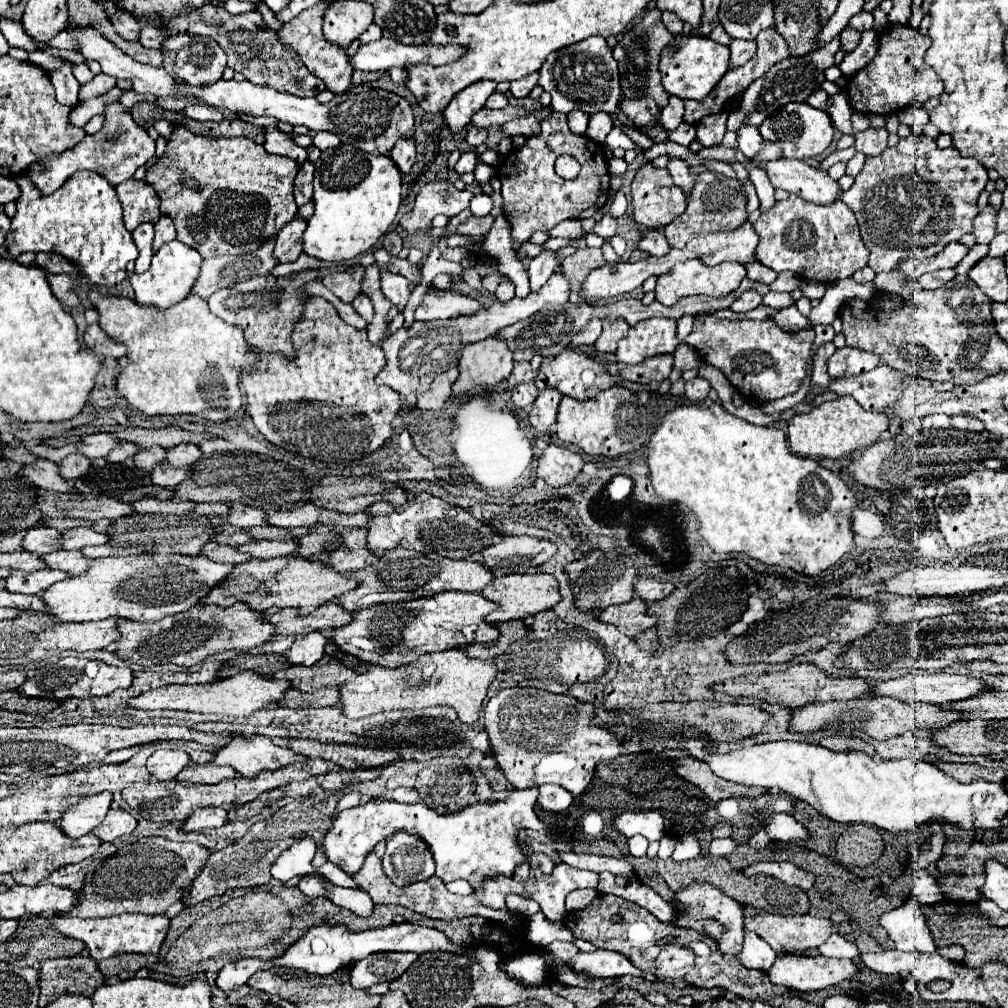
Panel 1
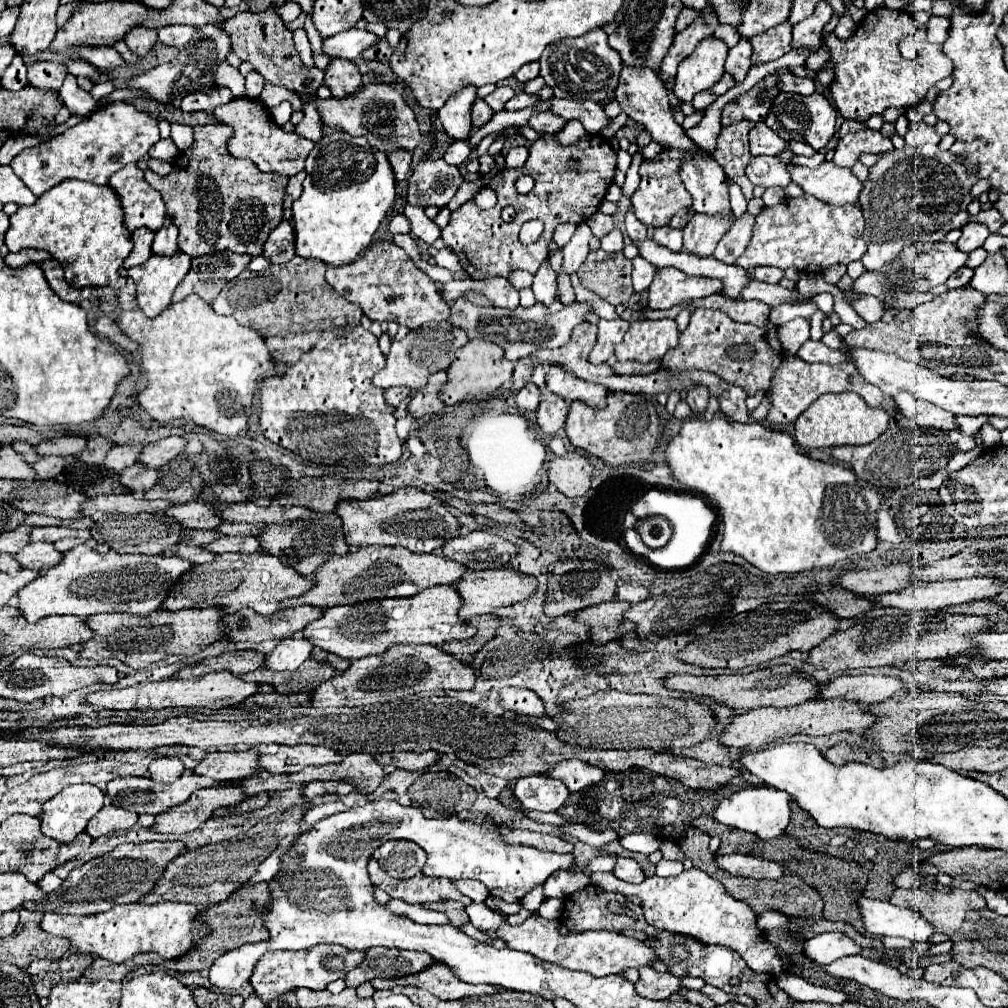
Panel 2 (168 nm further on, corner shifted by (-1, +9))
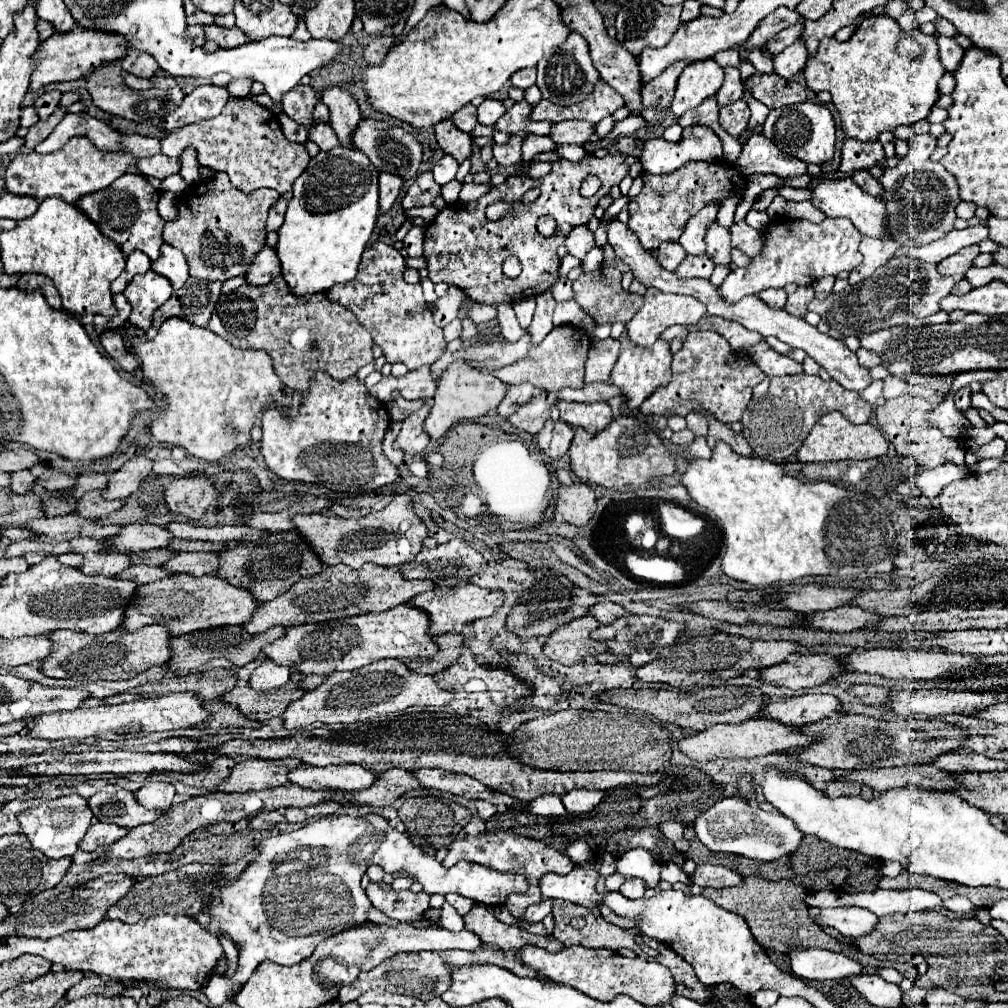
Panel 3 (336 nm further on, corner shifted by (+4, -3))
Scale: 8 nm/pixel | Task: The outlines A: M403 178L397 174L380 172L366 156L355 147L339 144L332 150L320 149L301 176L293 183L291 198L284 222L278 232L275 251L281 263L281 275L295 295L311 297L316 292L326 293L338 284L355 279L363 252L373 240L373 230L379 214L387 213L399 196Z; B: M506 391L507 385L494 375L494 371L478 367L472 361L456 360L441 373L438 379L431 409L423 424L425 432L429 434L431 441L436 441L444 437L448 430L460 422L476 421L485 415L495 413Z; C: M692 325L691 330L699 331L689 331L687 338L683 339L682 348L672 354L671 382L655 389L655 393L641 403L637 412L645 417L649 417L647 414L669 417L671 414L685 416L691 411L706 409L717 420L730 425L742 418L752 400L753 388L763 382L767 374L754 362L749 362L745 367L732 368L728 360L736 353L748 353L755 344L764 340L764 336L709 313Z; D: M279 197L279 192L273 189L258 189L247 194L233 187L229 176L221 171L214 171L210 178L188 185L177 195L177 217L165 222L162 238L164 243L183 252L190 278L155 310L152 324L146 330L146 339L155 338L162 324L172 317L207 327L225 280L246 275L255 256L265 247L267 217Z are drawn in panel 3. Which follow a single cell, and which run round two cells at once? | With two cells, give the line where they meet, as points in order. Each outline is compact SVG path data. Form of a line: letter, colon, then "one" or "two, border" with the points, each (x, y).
A: two, border (380, 172), (377, 179), (378, 209), (381, 213)
B: one
C: two, border (699, 331), (713, 329), (720, 333), (735, 353)
D: two, border (190, 276), (207, 280), (219, 279), (223, 282)

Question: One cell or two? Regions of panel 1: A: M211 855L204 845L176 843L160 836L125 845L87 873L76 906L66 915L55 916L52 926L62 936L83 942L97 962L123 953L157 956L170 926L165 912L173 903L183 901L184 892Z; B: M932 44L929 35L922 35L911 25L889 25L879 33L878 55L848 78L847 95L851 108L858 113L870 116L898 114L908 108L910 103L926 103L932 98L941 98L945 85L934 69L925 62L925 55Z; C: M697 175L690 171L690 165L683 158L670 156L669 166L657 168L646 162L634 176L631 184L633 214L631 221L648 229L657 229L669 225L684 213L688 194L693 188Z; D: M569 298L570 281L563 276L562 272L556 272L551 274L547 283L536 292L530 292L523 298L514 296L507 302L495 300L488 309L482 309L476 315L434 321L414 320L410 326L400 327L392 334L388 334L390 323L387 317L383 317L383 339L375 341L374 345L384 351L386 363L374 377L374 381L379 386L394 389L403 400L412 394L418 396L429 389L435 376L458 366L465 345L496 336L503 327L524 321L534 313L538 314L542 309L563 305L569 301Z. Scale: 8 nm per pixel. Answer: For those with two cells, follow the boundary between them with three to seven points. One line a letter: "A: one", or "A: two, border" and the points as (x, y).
A: two, border (164, 913), (143, 914), (140, 912), (127, 912), (113, 916), (93, 918), (65, 915)
B: one
C: two, border (666, 167), (672, 180), (687, 194)
D: one

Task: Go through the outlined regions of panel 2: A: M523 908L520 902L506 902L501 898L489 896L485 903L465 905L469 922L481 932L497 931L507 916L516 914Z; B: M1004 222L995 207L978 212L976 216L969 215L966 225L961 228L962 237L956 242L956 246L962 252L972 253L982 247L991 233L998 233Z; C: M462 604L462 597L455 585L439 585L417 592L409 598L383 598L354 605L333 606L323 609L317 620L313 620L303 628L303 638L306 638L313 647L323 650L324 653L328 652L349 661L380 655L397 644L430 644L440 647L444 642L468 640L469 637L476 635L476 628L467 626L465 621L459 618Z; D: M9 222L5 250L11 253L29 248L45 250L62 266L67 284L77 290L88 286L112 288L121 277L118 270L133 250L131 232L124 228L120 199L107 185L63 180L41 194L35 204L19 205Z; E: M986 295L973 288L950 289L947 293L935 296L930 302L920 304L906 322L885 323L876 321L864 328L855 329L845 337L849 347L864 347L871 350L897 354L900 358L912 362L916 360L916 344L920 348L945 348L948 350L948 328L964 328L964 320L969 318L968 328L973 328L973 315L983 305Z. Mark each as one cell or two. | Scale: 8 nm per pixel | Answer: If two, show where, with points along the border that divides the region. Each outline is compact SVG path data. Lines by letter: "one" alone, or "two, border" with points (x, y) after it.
A: two, border (485, 902), (489, 908), (500, 912), (505, 917)
B: two, border (967, 223), (982, 223), (991, 232)
C: one
D: one
E: one

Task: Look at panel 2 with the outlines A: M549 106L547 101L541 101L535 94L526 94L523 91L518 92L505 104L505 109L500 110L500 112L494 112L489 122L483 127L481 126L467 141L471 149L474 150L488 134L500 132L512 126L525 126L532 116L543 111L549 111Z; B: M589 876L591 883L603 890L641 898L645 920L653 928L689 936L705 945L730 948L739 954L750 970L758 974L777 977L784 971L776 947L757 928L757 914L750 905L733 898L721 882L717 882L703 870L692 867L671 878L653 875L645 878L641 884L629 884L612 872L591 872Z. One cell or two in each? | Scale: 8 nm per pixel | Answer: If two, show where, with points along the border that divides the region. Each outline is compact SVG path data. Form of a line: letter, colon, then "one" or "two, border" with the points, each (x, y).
A: two, border (541, 101), (517, 110), (504, 109)
B: one

